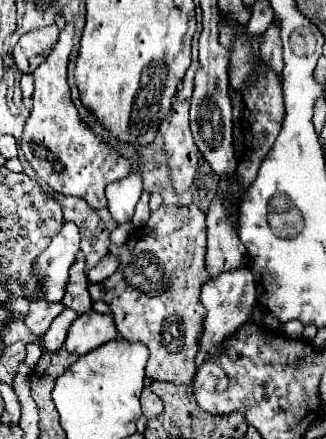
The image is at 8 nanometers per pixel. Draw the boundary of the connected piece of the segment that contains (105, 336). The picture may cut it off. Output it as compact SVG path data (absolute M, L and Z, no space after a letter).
M89 311L89 313L83 313L81 317L77 317L73 321L73 325L69 327L69 333L65 339L65 349L69 353L85 355L91 349L97 349L99 345L105 345L117 337L119 337L119 333L117 333L117 327L115 327L111 315Z

